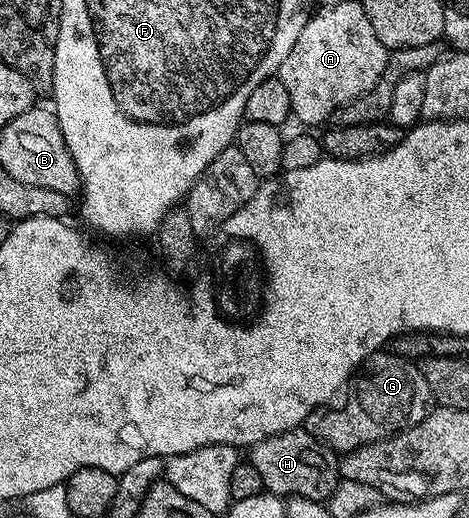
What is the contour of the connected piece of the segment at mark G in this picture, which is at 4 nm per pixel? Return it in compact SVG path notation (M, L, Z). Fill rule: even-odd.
M379 352L372 355L367 362L363 362L354 377L350 379L349 390L350 395L346 398L346 406L340 407L339 410L330 410L334 408L313 410L304 423L304 428L313 438L320 440L335 452L355 450L361 446L391 438L401 430L420 424L420 420L427 418L432 409L432 395L428 388L428 380L422 374L421 365L417 361L414 363L414 360L409 357L393 352Z

